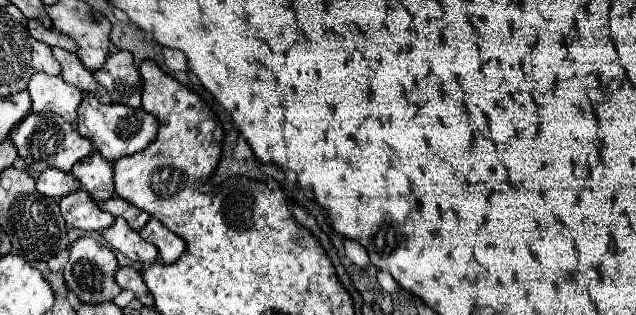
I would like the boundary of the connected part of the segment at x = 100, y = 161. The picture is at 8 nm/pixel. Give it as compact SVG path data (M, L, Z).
M96 149L88 159L82 159L72 167L72 175L82 183L82 187L92 195L94 201L114 197L114 181L112 181L112 163L104 159Z

